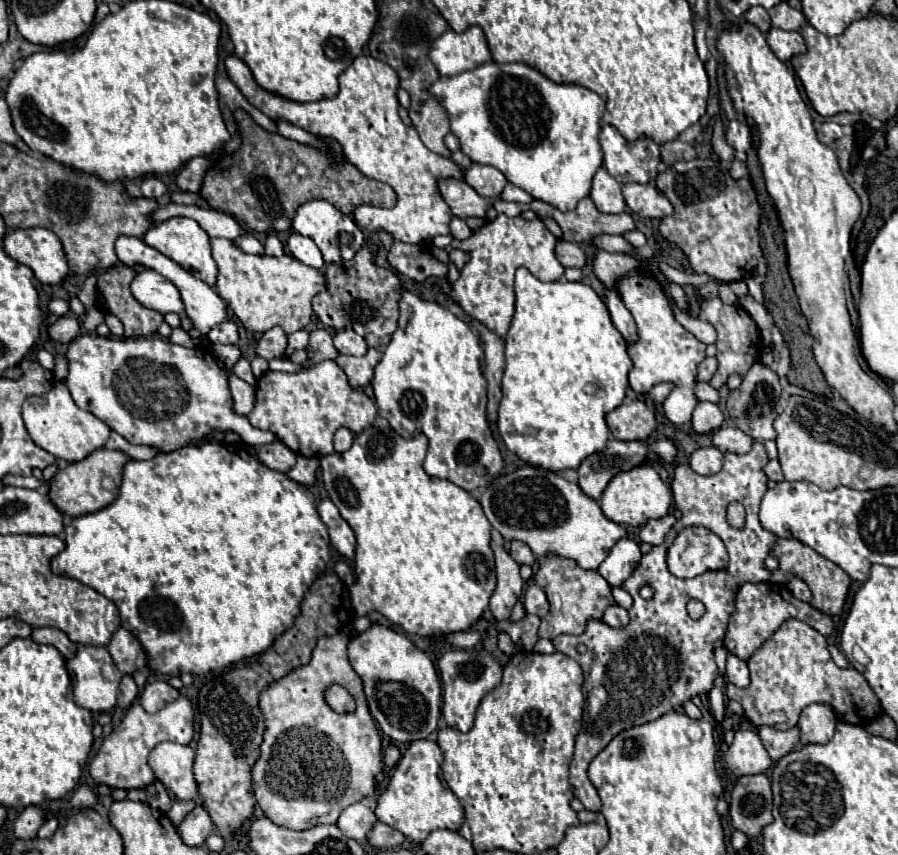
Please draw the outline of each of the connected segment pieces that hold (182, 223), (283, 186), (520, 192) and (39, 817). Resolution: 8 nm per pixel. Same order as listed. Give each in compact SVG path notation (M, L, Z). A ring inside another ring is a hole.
M174 217L166 223L154 225L148 229L148 233L144 235L144 241L158 249L160 253L164 253L166 257L170 257L172 261L180 263L184 269L196 273L204 283L208 283L210 287L214 287L216 283L216 275L218 275L218 267L210 255L210 237L208 233L194 221L194 219L186 219L186 217Z
M238 109L234 119L242 135L242 147L234 155L220 155L220 159L208 169L200 195L212 209L232 215L250 231L290 231L296 209L314 199L324 199L336 205L336 209L344 215L350 215L358 205L364 203L382 208L396 205L394 189L376 179L364 177L352 163L344 159L338 141L324 139L332 151L332 155L328 155L310 145L302 145L262 129L246 111ZM300 163L310 169L308 177L298 177L294 173L296 165Z
M508 183L508 185L504 187L504 191L502 191L500 197L502 197L504 201L518 201L518 203L530 203L530 201L534 199L530 193L526 193L524 189L520 189L520 187L512 185L512 183Z
M26 807L14 821L14 837L16 839L36 837L42 823L44 823L44 811L40 807Z

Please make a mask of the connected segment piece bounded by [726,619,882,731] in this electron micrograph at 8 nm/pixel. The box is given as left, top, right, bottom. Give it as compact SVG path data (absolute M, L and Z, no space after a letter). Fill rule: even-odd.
M788 619L782 627L748 659L750 685L738 689L736 685L726 685L726 697L742 705L744 717L754 727L772 727L786 731L798 723L798 717L804 707L812 703L828 703L836 707L836 715L844 723L866 727L878 715L882 715L882 705L866 679L854 667L840 669L828 649L826 639L798 619Z

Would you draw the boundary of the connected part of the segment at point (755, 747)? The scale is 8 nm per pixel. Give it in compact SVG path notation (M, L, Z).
M740 729L726 753L726 763L734 775L742 777L764 773L772 765L772 759L768 757L758 733L752 729Z

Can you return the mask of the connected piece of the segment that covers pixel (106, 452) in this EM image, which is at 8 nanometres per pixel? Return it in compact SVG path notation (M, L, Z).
M98 449L92 455L88 455L84 461L68 463L62 471L54 475L50 481L50 493L48 497L58 505L58 509L70 517L86 515L104 509L104 505L110 505L116 499L118 491L108 491L102 487L102 477L112 477L116 485L120 485L122 467L130 461L130 457L122 451L110 451L110 449Z

